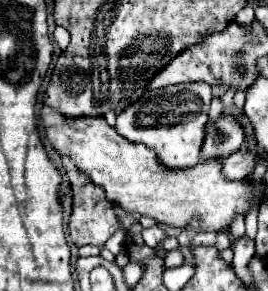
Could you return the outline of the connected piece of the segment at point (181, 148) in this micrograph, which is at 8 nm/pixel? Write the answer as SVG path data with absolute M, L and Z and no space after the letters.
M183 83L167 91L155 101L137 101L117 117L117 133L135 143L151 147L165 167L193 167L201 159L201 145L205 139L205 125L209 121L209 105L213 93L207 83Z

